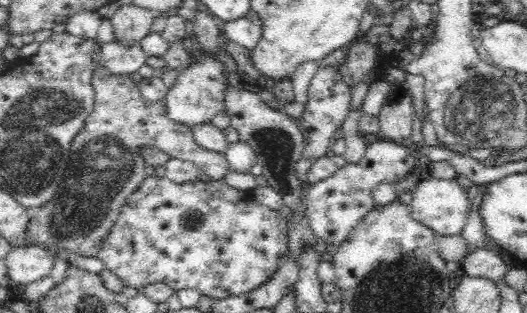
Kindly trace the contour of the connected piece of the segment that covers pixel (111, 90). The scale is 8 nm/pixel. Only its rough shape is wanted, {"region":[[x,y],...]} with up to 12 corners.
{"region":[[93,67],[94,110],[27,244],[98,257],[164,151],[231,172],[129,74]]}

